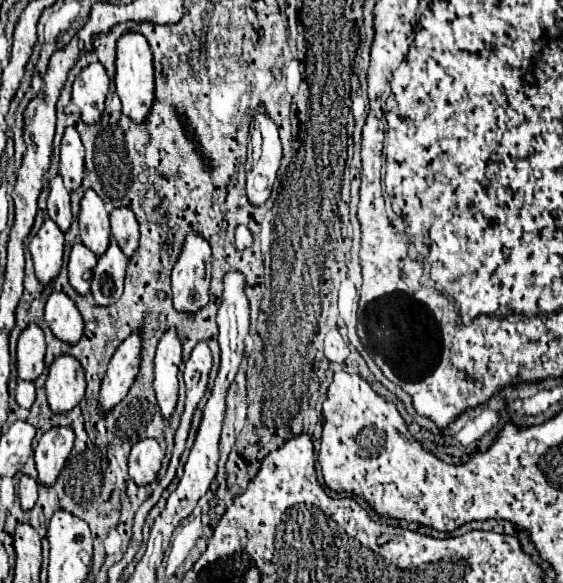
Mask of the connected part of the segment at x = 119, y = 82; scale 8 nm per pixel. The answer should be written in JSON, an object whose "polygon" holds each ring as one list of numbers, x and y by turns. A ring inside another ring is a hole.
{"polygon":[[127,31,117,39,117,59,115,59,115,87,121,97,123,113,133,121,145,121,153,105,153,55,147,39,137,31]]}

